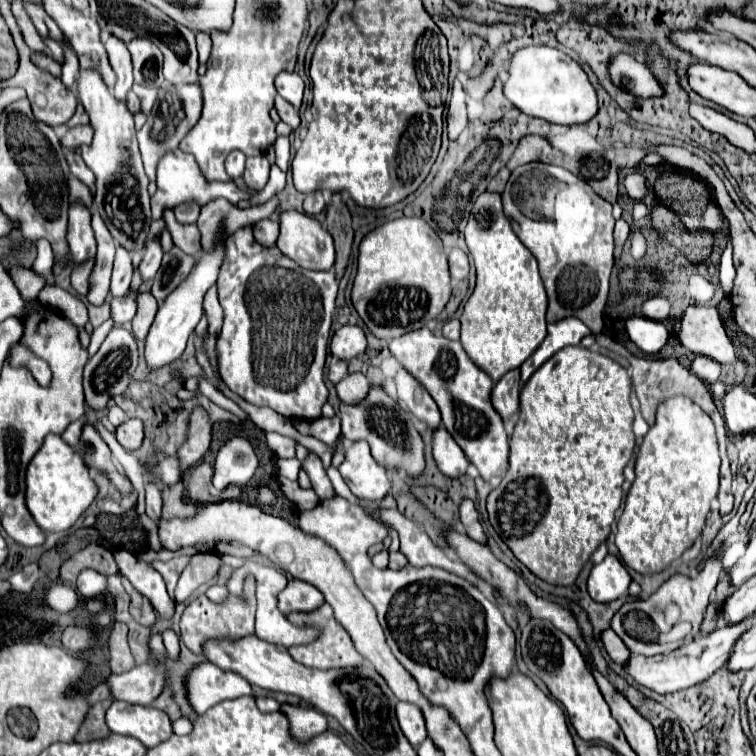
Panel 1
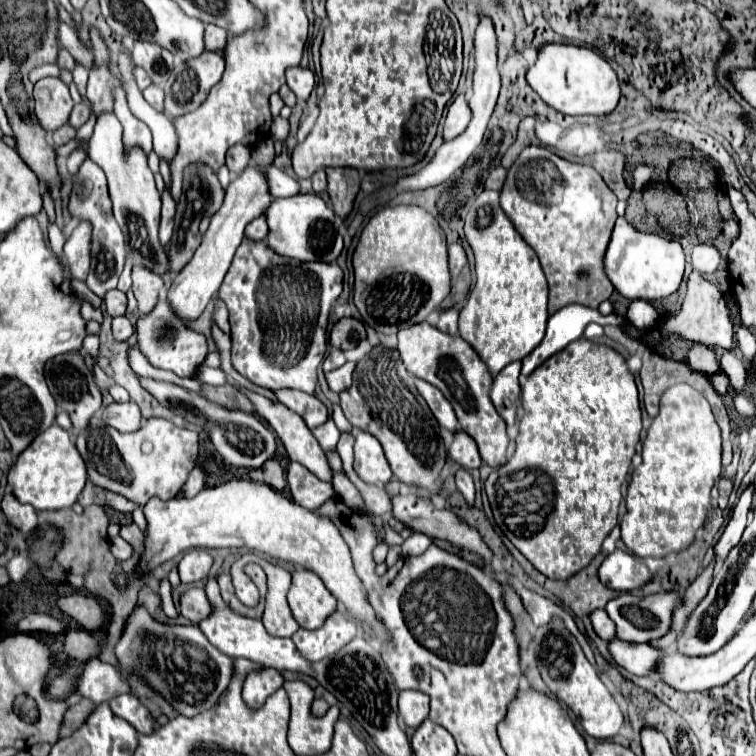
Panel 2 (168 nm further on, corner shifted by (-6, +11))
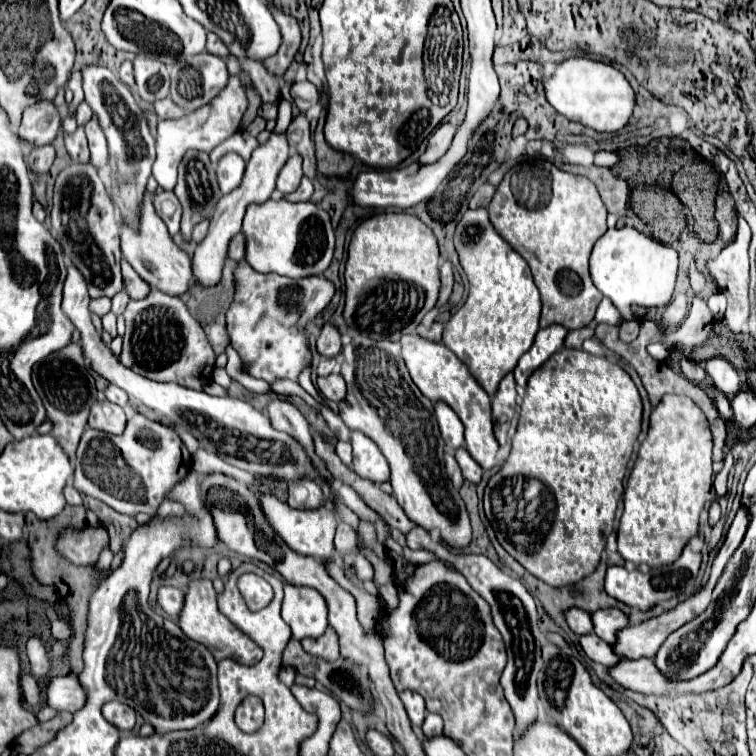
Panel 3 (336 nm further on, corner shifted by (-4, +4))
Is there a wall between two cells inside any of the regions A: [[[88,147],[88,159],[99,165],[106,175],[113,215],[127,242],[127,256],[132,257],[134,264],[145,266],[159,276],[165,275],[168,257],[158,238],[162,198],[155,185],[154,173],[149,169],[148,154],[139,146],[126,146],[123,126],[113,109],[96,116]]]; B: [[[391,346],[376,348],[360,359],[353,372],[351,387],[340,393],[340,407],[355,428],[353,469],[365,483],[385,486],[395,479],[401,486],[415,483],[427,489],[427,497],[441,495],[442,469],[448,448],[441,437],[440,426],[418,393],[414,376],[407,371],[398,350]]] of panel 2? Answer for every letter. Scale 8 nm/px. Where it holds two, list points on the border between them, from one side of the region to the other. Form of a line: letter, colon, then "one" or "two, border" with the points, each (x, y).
A: one
B: two, border (355, 431), (358, 429), (365, 430), (378, 440), (394, 478)

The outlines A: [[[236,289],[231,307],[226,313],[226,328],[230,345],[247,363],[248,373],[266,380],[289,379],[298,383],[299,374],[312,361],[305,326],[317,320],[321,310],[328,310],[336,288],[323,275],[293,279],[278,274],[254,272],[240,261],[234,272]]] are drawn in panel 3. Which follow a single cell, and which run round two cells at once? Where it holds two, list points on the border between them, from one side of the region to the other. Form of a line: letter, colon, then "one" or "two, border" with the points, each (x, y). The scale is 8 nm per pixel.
A: one

